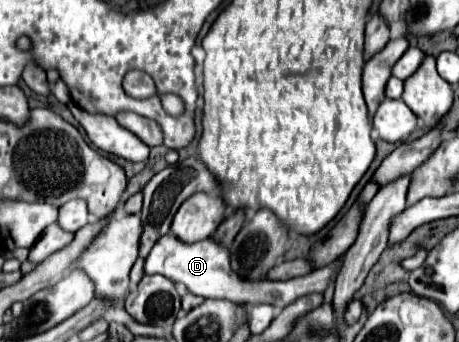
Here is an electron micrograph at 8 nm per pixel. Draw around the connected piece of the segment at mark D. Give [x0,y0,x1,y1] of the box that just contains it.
[144,234,342,308]

